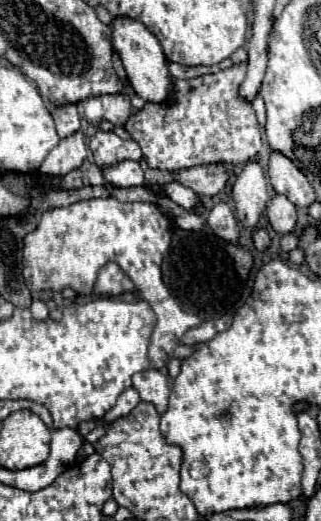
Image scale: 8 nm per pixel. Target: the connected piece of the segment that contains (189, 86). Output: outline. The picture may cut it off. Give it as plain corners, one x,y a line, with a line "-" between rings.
245,63
229,69
201,75
189,81
173,79
175,103
171,107
145,103
141,111
135,111
125,129
139,143
143,159
165,171
179,171
193,165
209,163
246,163
251,155
257,155
263,147
263,133
257,125
253,107
237,95
237,87
245,79

